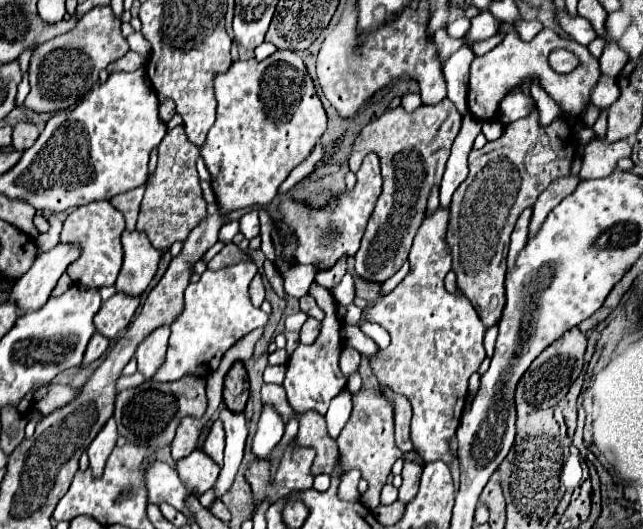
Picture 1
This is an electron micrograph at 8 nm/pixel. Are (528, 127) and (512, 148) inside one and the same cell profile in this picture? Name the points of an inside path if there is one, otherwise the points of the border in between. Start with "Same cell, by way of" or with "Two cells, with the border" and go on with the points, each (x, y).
Same cell, by way of (518, 136)

